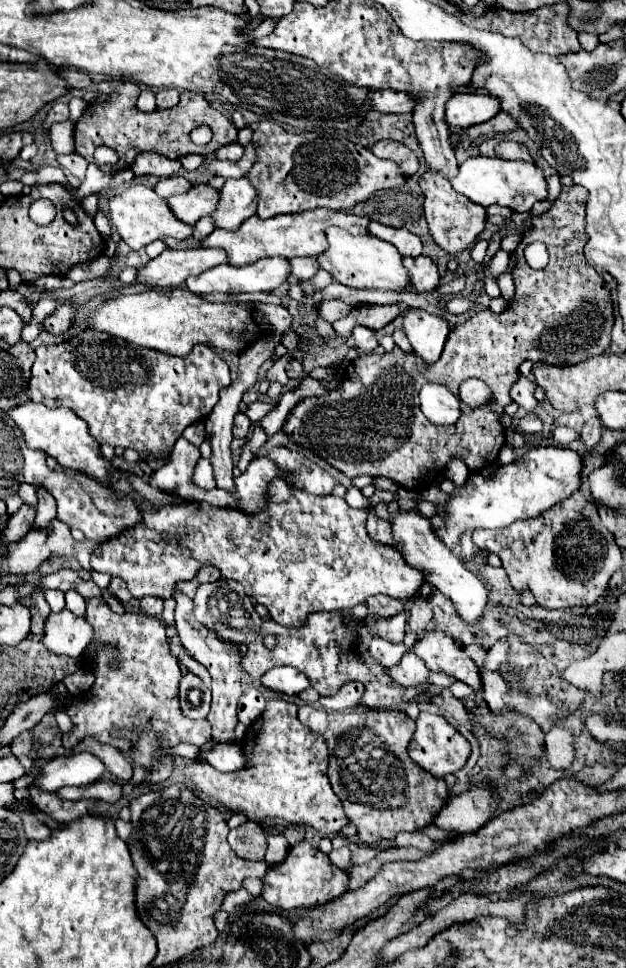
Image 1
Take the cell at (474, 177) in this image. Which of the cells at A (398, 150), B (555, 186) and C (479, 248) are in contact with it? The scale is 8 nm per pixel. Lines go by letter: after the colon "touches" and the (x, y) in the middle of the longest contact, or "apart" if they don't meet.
A: apart
B: touches (547, 188)
C: apart

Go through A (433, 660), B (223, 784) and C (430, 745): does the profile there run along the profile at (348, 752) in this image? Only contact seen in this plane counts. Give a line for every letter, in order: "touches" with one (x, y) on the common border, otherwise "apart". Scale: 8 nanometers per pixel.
A: apart
B: touches (327, 762)
C: touches (414, 761)

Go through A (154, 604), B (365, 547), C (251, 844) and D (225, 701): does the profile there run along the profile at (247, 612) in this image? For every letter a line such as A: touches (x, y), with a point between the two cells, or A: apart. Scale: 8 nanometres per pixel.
A: apart
B: touches (242, 587)
C: apart
D: touches (210, 629)

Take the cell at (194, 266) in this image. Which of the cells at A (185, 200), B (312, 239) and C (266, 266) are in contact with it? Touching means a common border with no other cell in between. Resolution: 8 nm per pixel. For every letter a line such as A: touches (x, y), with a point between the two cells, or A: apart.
A: apart
B: touches (202, 247)
C: touches (203, 271)

